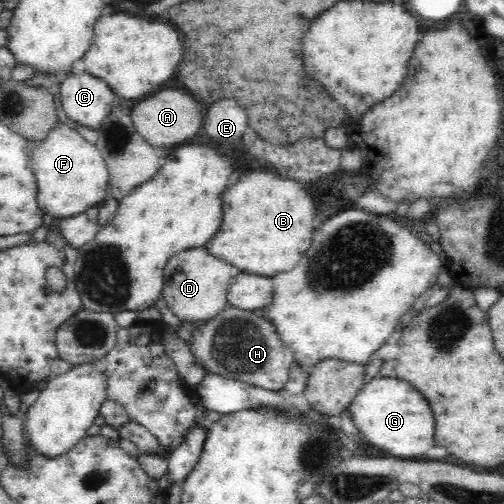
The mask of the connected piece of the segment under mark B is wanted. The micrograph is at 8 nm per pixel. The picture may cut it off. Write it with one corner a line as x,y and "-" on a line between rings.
254,172
238,180
222,194
222,220
216,234
203,246
212,258
232,266
235,272
274,278
292,270
298,258
308,250
314,234
314,204
306,190
300,190
292,180
276,178
268,172

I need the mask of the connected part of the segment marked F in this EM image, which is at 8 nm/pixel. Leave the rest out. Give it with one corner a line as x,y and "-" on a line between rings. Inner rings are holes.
60,123
48,136
48,140
38,143
31,154
31,169
36,184
36,203
43,214
52,215
56,222
64,222
78,214
94,208
106,197
109,197
109,172
99,150
95,145
84,139
84,133
80,130
72,130

